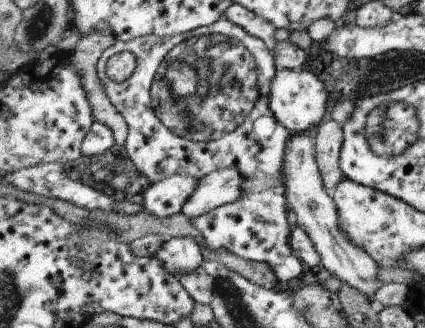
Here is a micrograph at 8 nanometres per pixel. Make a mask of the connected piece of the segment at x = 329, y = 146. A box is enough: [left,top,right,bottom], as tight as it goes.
[316,119,345,191]

